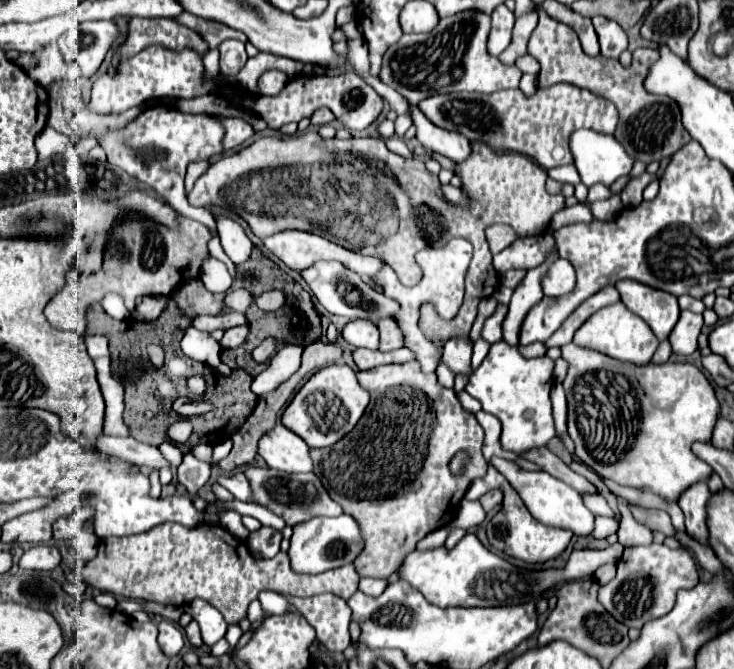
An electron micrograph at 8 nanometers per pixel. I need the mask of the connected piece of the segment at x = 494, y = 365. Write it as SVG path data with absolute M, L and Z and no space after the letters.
M498 341L490 347L482 365L470 375L464 391L482 403L482 409L502 423L500 443L506 451L524 453L532 447L542 447L554 437L552 421L552 369L554 361L544 357L524 359L518 347L510 347L504 341Z

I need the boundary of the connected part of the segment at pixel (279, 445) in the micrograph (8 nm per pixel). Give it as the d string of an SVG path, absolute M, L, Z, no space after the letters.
M280 421L258 441L258 455L264 457L268 467L286 473L304 473L312 469L308 445Z

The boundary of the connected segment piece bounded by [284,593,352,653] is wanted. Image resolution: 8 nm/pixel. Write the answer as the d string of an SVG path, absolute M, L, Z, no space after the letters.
M324 593L314 597L292 597L284 595L302 615L304 619L314 627L316 639L330 651L344 651L350 641L350 607L344 599Z

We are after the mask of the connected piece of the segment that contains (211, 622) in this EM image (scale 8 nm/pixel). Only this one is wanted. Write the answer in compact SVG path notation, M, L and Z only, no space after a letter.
M192 601L184 607L184 611L194 619L198 621L200 625L200 633L202 633L202 641L206 645L214 645L216 641L220 641L224 635L226 635L226 627L228 623L224 621L222 613L218 609L214 609L212 605L208 605L206 601Z

